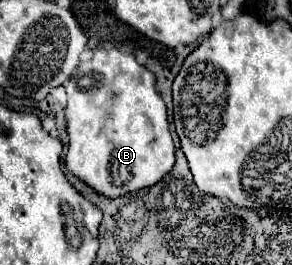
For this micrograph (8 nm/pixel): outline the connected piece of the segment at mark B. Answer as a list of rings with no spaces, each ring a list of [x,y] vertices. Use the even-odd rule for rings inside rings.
[[[97,47],[93,59],[81,63],[71,75],[67,89],[67,133],[69,151],[65,157],[67,169],[91,185],[105,197],[119,197],[123,193],[155,185],[175,163],[175,145],[169,133],[167,109],[161,95],[155,91],[155,75],[135,61],[133,53],[123,53],[117,47]]]

